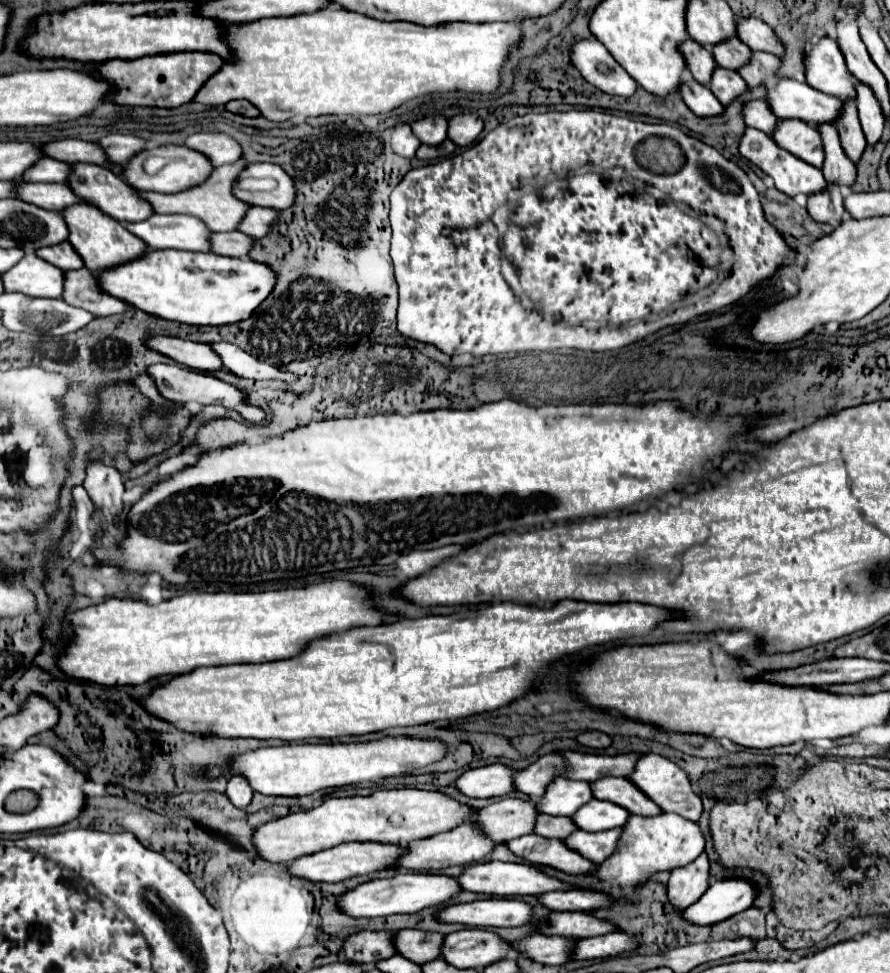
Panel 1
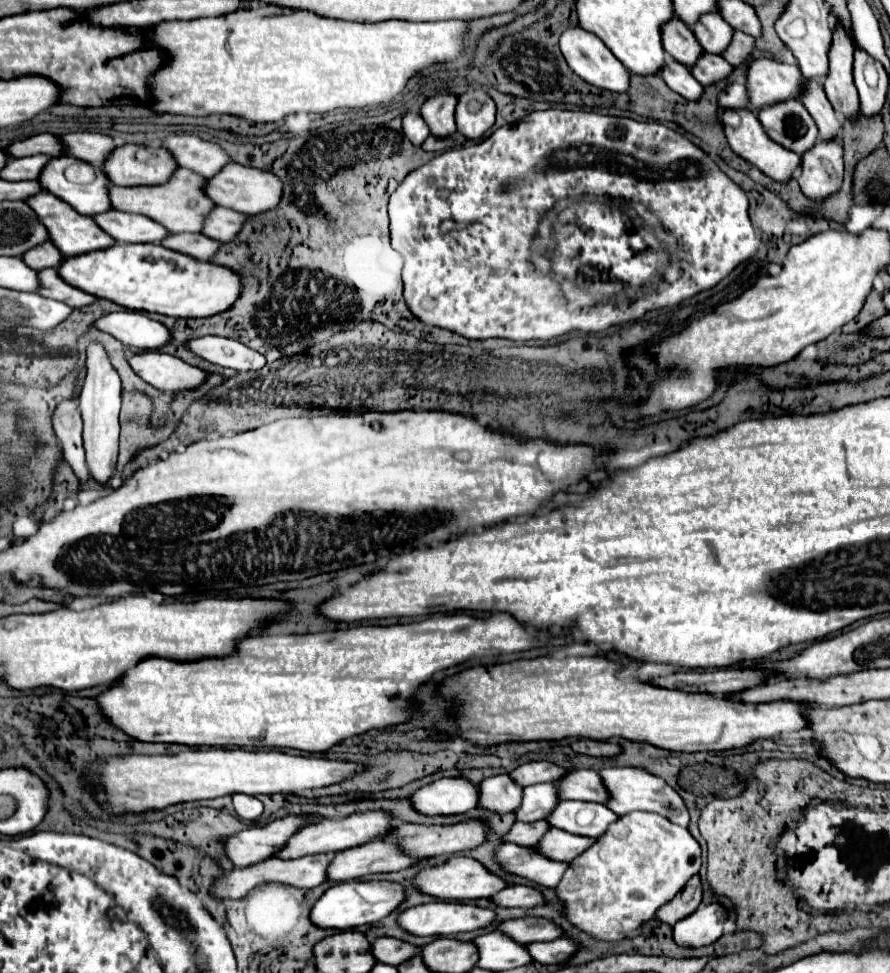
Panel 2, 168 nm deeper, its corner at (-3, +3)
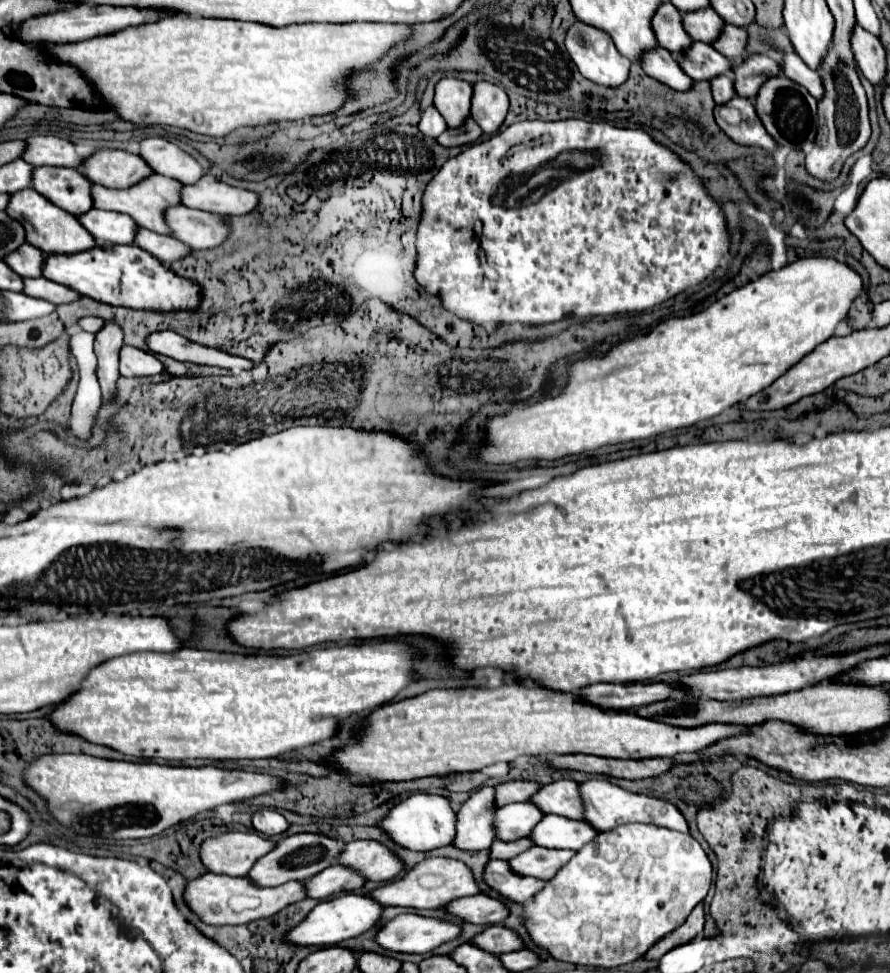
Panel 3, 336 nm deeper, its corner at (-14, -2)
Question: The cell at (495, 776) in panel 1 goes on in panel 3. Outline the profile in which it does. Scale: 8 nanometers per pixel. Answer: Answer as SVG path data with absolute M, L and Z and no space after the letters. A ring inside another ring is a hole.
M414 793L406 801L398 803L390 811L390 815L380 821L380 825L402 847L416 849L416 851L430 851L454 841L456 821L458 821L458 813L452 809L452 801L448 797L430 795L430 793Z

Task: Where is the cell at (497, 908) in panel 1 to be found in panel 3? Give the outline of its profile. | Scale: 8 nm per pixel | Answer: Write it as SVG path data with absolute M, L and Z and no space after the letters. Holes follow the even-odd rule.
M404 913L386 923L378 931L376 941L388 951L430 953L436 947L454 941L460 935L462 925L458 921Z

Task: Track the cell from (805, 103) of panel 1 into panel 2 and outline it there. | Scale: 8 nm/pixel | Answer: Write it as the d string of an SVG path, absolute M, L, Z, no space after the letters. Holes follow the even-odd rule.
M757 58L747 66L747 94L753 110L799 98L803 74L797 66L777 62L773 58Z

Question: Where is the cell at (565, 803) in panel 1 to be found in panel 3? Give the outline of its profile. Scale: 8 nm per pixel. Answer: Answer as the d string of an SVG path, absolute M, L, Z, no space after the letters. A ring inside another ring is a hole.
M510 803L496 811L496 831L498 839L514 841L532 833L534 825L544 817L544 813L532 803Z

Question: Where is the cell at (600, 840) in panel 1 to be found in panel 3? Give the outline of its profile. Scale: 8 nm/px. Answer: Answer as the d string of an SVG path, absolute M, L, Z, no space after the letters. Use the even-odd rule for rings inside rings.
M536 845L530 847L526 853L510 859L510 867L522 875L552 879L574 855L576 851L572 849L546 849Z

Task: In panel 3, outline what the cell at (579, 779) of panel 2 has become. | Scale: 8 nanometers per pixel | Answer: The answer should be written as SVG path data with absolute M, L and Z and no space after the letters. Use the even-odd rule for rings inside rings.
M554 781L538 789L538 793L530 799L544 813L558 813L564 817L580 819L584 817L584 805L580 797L580 783L576 781Z

